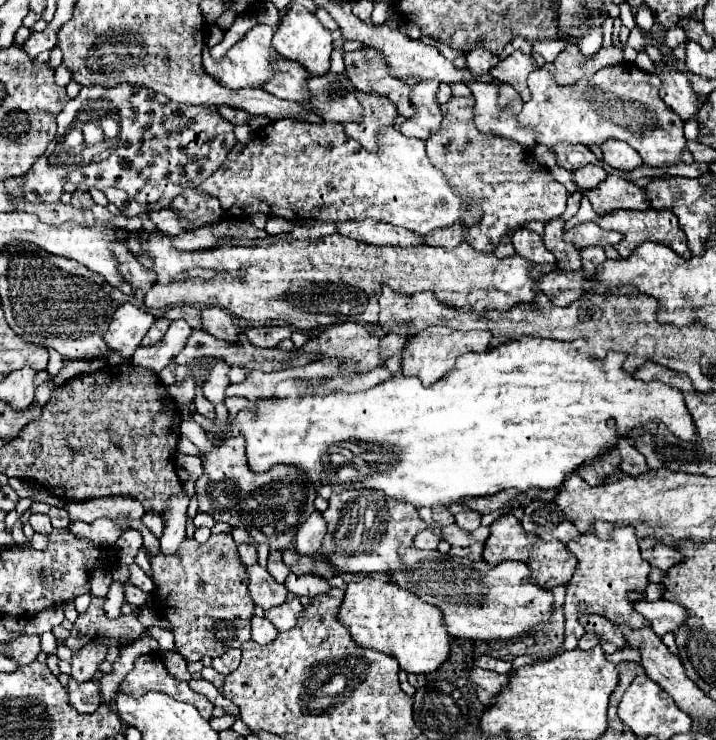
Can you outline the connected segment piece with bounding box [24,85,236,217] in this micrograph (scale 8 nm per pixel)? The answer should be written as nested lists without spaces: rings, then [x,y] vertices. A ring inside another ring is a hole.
[[[130,85],[126,89],[126,97],[122,103],[118,103],[118,115],[120,115],[120,125],[126,125],[126,133],[120,135],[118,147],[110,151],[110,155],[104,161],[92,161],[92,163],[82,163],[82,165],[64,165],[64,159],[58,153],[52,153],[48,149],[42,159],[38,159],[30,171],[26,173],[26,193],[24,201],[28,203],[54,203],[62,195],[64,183],[84,183],[88,187],[100,189],[110,203],[114,203],[122,215],[126,217],[136,217],[136,215],[146,215],[154,209],[168,207],[184,189],[194,189],[210,173],[214,173],[230,149],[236,143],[234,137],[234,125],[226,121],[216,107],[212,105],[182,105],[174,103],[142,85]]]

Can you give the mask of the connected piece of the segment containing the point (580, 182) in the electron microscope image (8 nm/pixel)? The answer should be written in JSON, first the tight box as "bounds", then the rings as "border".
{"bounds":[572,165,606,189],"border":[[[586,165],[578,171],[574,171],[572,175],[574,175],[574,183],[580,189],[594,189],[600,181],[606,179],[606,171],[600,165]]]}

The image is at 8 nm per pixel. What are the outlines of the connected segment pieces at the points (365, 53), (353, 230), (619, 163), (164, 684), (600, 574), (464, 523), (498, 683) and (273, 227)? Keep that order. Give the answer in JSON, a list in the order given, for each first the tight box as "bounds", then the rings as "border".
[{"bounds":[344,47,414,117],"border":[[[362,47],[358,51],[344,53],[344,65],[344,75],[356,89],[386,97],[404,117],[410,117],[410,113],[414,113],[414,107],[410,105],[410,87],[390,75],[380,53]]]},{"bounds":[336,221,422,247],"border":[[[336,221],[336,231],[344,237],[370,245],[408,247],[422,243],[418,233],[410,233],[408,229],[398,229],[394,225],[386,225],[380,221]]]},{"bounds":[602,141,642,171],"border":[[[604,141],[602,145],[602,153],[604,153],[604,159],[610,167],[618,169],[618,171],[634,171],[642,165],[642,157],[638,155],[636,149],[632,149],[628,143],[622,143],[622,141]]]},{"bounds":[120,655,214,719],"border":[[[142,655],[134,661],[134,669],[124,677],[120,691],[130,695],[130,697],[142,697],[148,691],[158,691],[158,693],[166,693],[178,701],[186,701],[192,703],[198,713],[204,719],[212,717],[212,709],[214,705],[200,693],[194,693],[188,683],[178,681],[176,677],[172,677],[162,663],[162,657],[158,655],[158,659],[152,659],[152,655]]]},{"bounds":[560,527,650,651],"border":[[[616,527],[608,539],[598,539],[594,531],[582,533],[578,541],[566,543],[566,549],[576,557],[578,567],[572,575],[572,579],[566,583],[566,603],[564,603],[564,615],[566,615],[566,627],[564,627],[564,643],[560,651],[574,649],[580,637],[584,635],[582,625],[578,625],[580,615],[598,613],[614,623],[630,625],[632,629],[642,629],[642,625],[650,627],[648,621],[644,621],[642,615],[636,615],[632,601],[626,599],[626,593],[630,589],[642,593],[648,585],[648,573],[650,565],[640,557],[638,537],[634,535],[634,529],[630,527]]]},{"bounds":[456,511,482,531],"border":[[[468,511],[468,513],[456,513],[456,525],[460,525],[462,529],[474,531],[480,527],[480,519],[482,515],[478,511]]]},{"bounds":[470,667,510,705],"border":[[[478,667],[470,669],[470,679],[474,683],[474,689],[478,693],[478,699],[484,705],[490,705],[492,699],[502,691],[502,687],[508,683],[510,675],[500,675],[500,673],[490,673],[490,671],[482,671]]]},{"bounds":[266,217,292,235],"border":[[[272,217],[272,219],[268,219],[268,223],[266,223],[266,231],[268,231],[268,235],[286,233],[286,231],[290,231],[290,229],[292,229],[292,223],[290,223],[290,221],[286,221],[286,219]]]}]

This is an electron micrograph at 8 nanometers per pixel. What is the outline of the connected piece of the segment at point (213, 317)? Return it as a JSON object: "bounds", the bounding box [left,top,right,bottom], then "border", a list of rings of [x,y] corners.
{"bounds":[202,307,240,343],"border":[[[218,307],[202,309],[202,331],[230,343],[236,341],[240,333],[238,327],[232,323],[232,317],[224,309],[218,309]]]}

